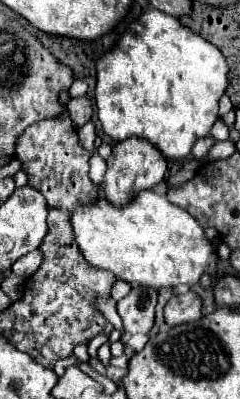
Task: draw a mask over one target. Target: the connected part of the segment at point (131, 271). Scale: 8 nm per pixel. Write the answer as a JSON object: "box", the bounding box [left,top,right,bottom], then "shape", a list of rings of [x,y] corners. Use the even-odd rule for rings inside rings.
{"box":[71,192,219,288],"shape":[[[141,192],[135,196],[125,208],[115,208],[107,200],[99,200],[91,206],[81,206],[71,216],[75,240],[85,256],[85,260],[101,270],[113,272],[119,280],[125,280],[129,284],[141,284],[151,288],[175,288],[179,284],[195,286],[203,274],[215,276],[217,274],[217,262],[219,254],[215,252],[211,240],[205,236],[203,226],[189,216],[183,208],[173,206],[165,196],[159,196],[157,192]]]}

